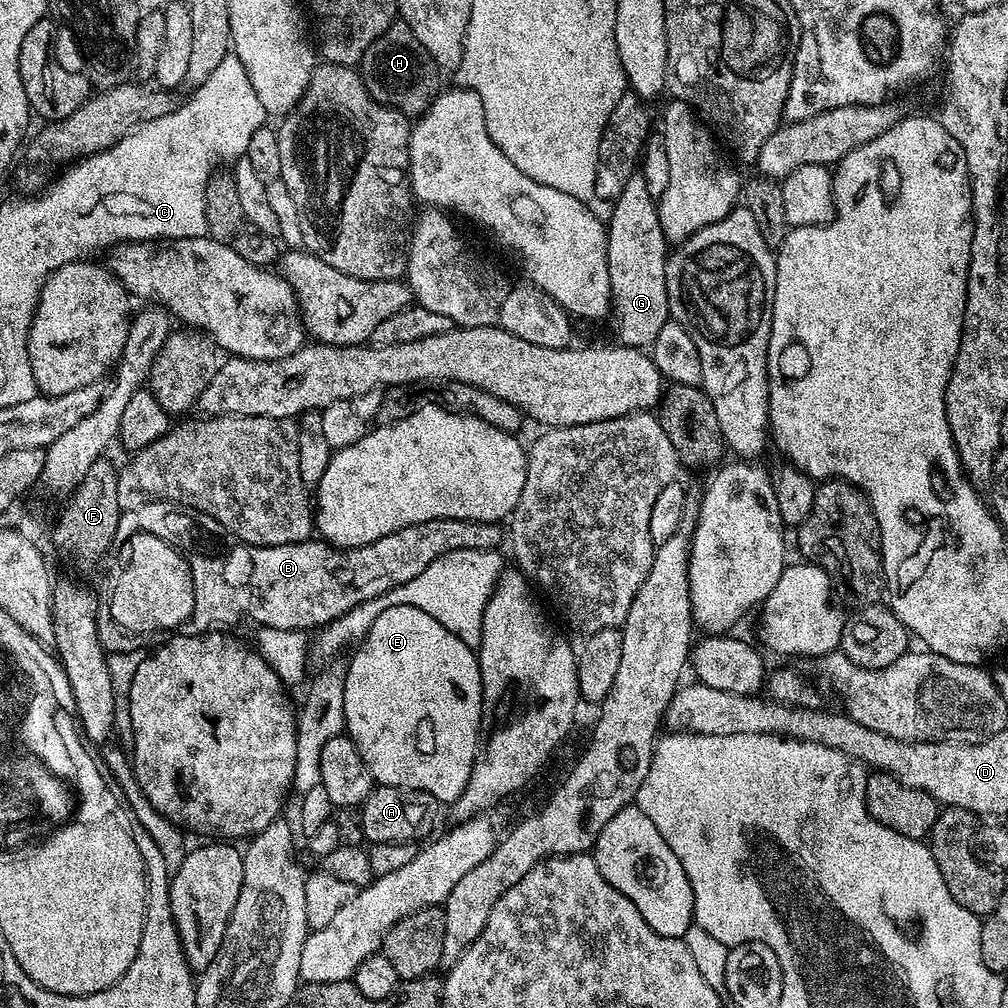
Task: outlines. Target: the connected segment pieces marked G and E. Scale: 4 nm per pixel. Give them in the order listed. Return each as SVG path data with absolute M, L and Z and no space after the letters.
M634 174L630 182L611 205L612 217L607 217L608 230L608 269L610 270L610 288L612 290L611 315L616 316L616 332L619 343L626 348L647 349L658 338L658 330L670 319L668 295L666 294L666 266L670 255L669 241L664 239L660 225L660 210L657 201L646 186L646 178Z
M390 606L386 610L382 610L382 614L378 614L378 618L370 626L367 636L360 641L352 654L348 670L346 669L343 673L345 686L344 726L347 735L351 736L353 742L358 746L373 781L385 788L413 788L419 792L425 792L444 806L455 804L456 799L466 790L466 784L470 782L470 774L476 764L478 749L482 744L484 695L482 694L482 674L480 673L480 657L477 649L462 642L462 638L458 638L458 634L450 634L450 630L446 630L446 626L442 626L442 622L438 622L436 618L430 618L430 614L426 614L426 610L418 610L416 606Z

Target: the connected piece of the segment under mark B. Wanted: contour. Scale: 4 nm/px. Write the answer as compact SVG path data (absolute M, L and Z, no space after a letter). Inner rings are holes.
M169 500L150 502L146 506L138 506L138 510L121 512L116 540L123 542L136 532L157 535L174 550L180 552L189 564L194 584L194 608L190 619L196 630L220 630L224 624L236 624L249 616L256 626L277 628L278 630L311 630L319 629L342 614L354 610L362 602L380 596L390 588L397 588L410 578L418 578L434 558L442 558L442 554L450 554L454 550L486 550L495 549L500 540L499 523L483 524L477 520L455 520L454 518L438 518L425 524L406 526L386 538L378 538L372 544L364 544L361 548L351 549L352 564L345 553L333 551L323 539L309 538L301 544L286 546L270 546L261 548L258 544L248 544L244 540L228 532L217 520L201 512L193 512Z

